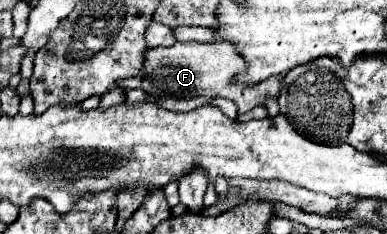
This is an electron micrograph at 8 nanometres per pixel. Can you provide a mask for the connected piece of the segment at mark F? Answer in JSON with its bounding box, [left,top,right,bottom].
[120,42,284,112]

